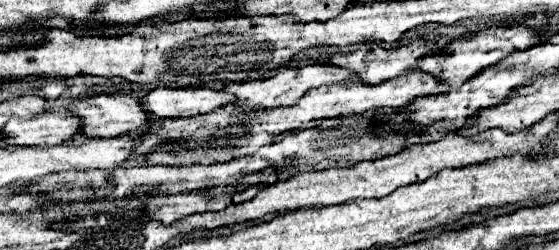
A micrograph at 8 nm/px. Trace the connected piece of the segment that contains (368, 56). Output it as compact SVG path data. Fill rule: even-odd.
M416 40L408 46L400 46L400 48L392 48L392 50L386 50L382 46L378 46L376 42L368 42L368 44L362 44L358 50L354 52L348 52L348 54L342 54L342 52L336 52L332 56L326 56L326 52L322 54L322 58L318 60L318 64L336 64L336 66L342 66L342 68L348 68L352 72L356 72L358 80L362 84L378 84L378 82L384 82L384 80L390 80L390 78L396 78L400 76L404 70L412 70L416 68L416 62L430 54L430 52L436 52L436 46L424 42L424 40Z

